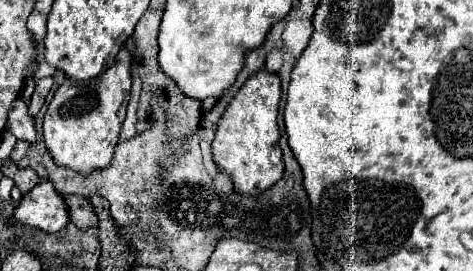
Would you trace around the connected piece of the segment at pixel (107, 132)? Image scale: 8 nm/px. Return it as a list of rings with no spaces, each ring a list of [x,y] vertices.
[[[121,48],[115,64],[97,78],[87,82],[67,78],[57,90],[43,120],[43,140],[57,166],[65,166],[81,172],[83,176],[93,170],[107,168],[113,158],[113,148],[119,140],[121,124],[125,120],[125,108],[131,90],[131,54]]]

